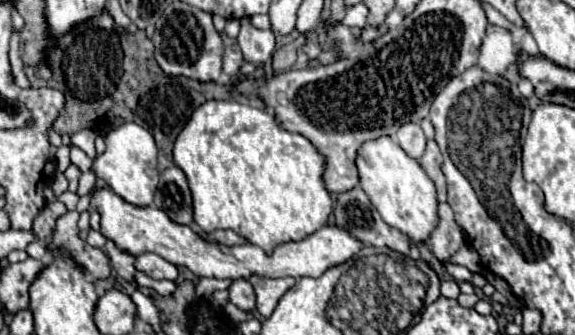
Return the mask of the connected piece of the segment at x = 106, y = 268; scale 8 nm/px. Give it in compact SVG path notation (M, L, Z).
M68 211L56 221L48 251L54 253L62 249L84 273L96 279L106 279L110 275L110 261L102 249L90 247L78 237L78 217L78 211Z

